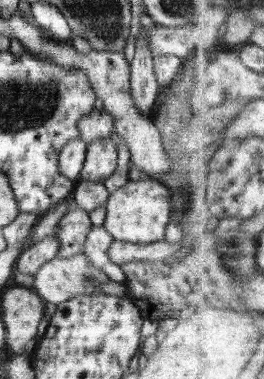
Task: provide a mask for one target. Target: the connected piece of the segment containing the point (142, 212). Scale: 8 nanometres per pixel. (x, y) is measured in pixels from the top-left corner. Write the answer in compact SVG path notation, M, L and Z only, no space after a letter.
M128 179L124 186L109 194L106 205L103 227L114 241L150 244L164 240L166 225L170 224L170 191L158 179Z

